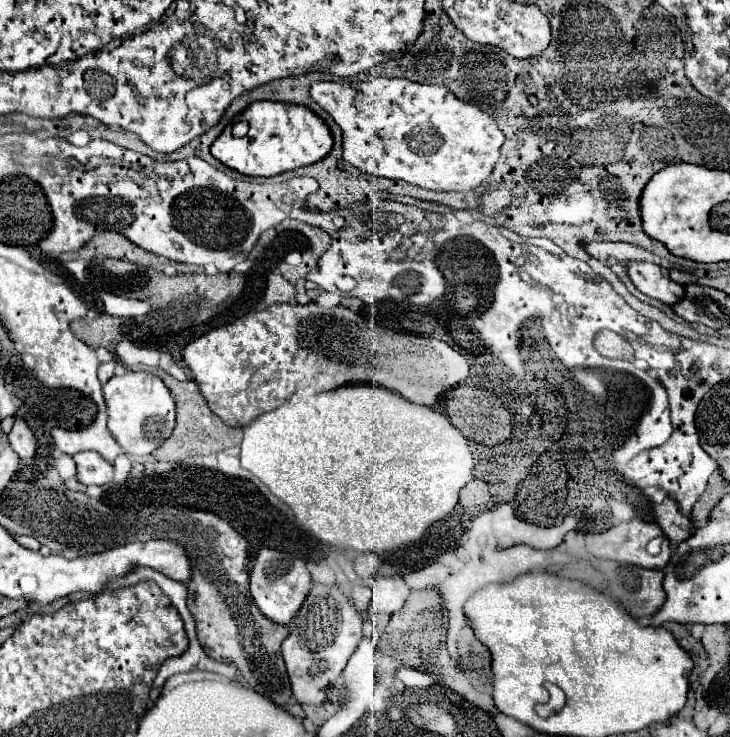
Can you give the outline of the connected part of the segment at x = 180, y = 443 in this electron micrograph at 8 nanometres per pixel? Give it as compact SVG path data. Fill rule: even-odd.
M162 377L162 379L166 387L172 391L172 397L176 399L176 427L170 439L152 453L158 461L182 461L192 455L208 455L208 453L216 453L216 451L240 445L242 429L228 427L216 415L212 415L210 407L206 405L206 399L202 397L194 381L176 381L174 377Z

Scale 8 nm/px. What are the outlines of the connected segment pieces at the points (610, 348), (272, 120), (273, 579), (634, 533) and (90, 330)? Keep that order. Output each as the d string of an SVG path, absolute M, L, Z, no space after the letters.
M602 329L602 331L596 333L594 349L600 355L604 355L604 357L612 357L612 359L632 359L630 343L624 337L620 337L618 333L608 331L608 329Z
M256 101L244 111L244 115L238 115L238 121L248 121L248 133L244 137L234 137L232 125L228 125L212 143L212 155L226 167L248 177L270 177L312 165L324 159L332 149L332 133L328 125L308 107L278 101Z
M264 547L258 557L256 565L250 573L250 593L258 605L258 609L272 621L288 625L290 619L296 615L300 605L304 603L304 597L308 595L312 585L310 573L306 569L306 563L294 555L286 555L276 549Z
M632 519L628 523L620 523L612 529L608 529L606 533L600 533L600 535L586 535L586 547L592 555L596 557L602 557L602 559L612 559L612 561L620 561L620 563L630 563L630 565L638 565L638 567L644 567L644 569L664 569L666 563L670 561L670 555L672 555L672 549L670 549L670 543L668 539L664 537L662 541L662 551L658 555L650 555L646 551L646 545L654 539L654 537L660 537L662 531L656 523L644 523L640 519Z
M100 315L96 319L76 319L70 323L72 333L80 337L90 347L106 347L110 353L114 353L116 345L124 339L122 333L122 319Z

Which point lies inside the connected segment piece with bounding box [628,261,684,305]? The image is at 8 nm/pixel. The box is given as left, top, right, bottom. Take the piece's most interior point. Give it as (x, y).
(648, 277)

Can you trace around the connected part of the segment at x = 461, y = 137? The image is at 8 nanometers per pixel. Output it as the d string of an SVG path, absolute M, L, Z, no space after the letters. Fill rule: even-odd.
M388 77L364 83L318 81L312 85L310 95L340 125L344 133L344 159L370 175L400 179L430 191L470 191L492 173L500 157L504 133L498 129L494 117L474 103L460 101L444 85L422 85Z

